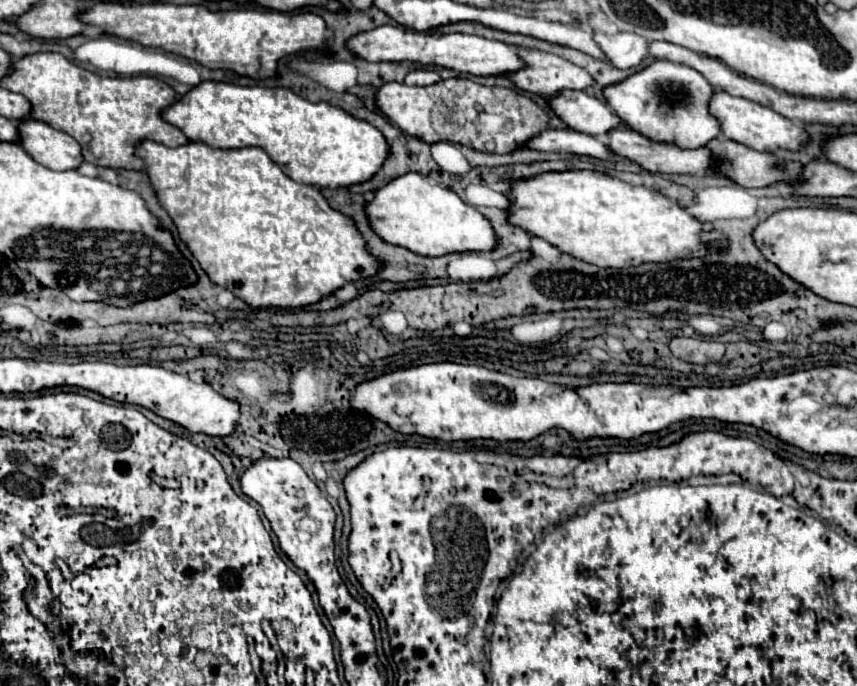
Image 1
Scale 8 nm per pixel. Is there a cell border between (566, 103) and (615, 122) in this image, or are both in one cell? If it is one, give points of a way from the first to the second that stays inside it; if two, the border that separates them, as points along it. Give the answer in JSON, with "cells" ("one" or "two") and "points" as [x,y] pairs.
{"cells":"one","points":[[587,126]]}

